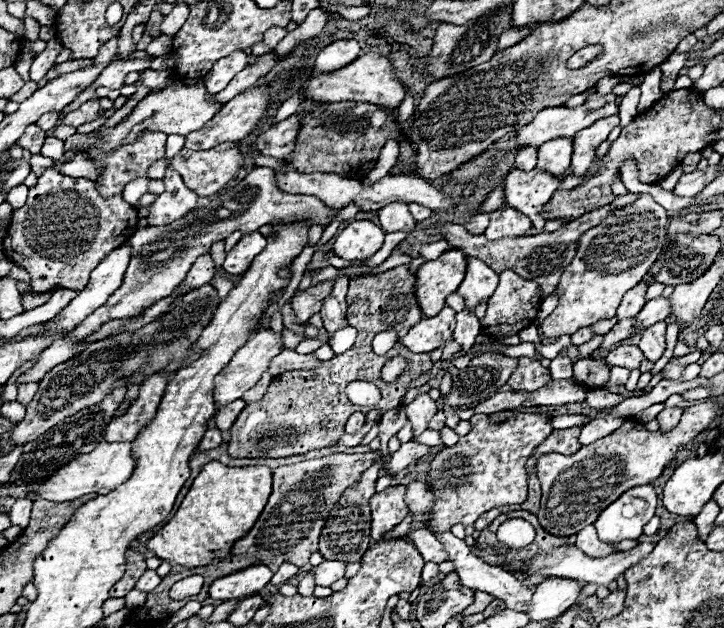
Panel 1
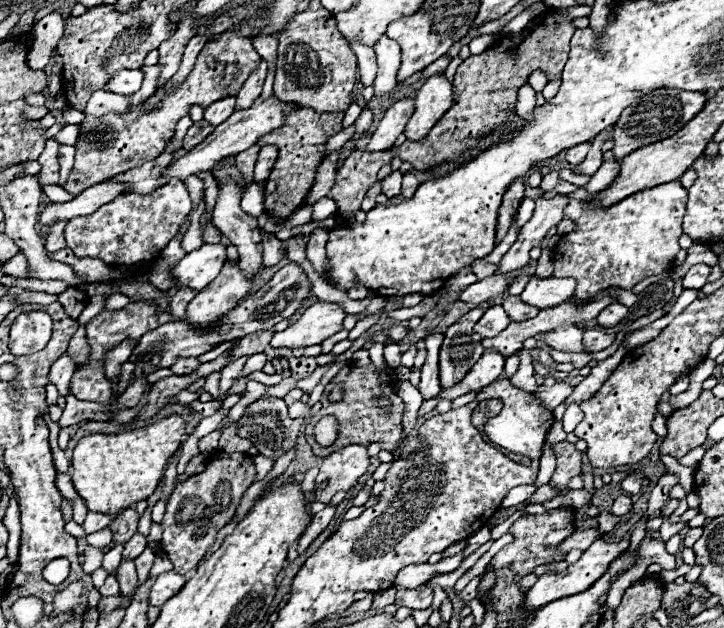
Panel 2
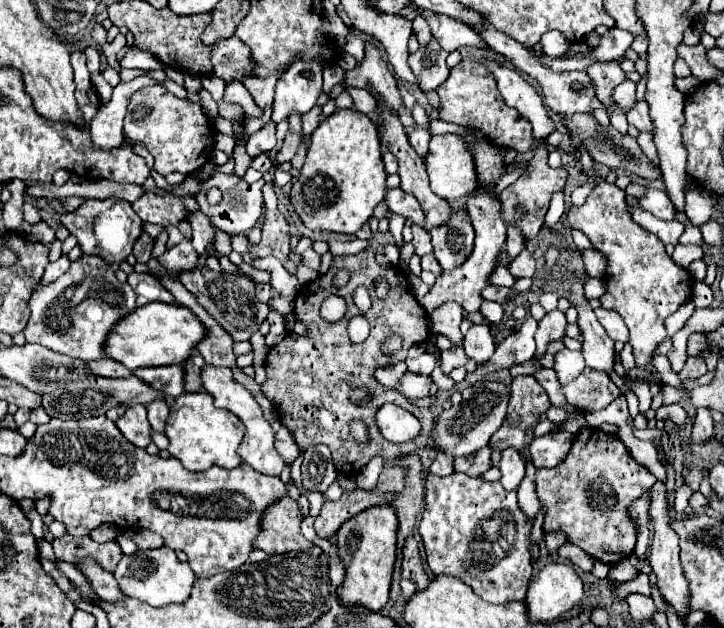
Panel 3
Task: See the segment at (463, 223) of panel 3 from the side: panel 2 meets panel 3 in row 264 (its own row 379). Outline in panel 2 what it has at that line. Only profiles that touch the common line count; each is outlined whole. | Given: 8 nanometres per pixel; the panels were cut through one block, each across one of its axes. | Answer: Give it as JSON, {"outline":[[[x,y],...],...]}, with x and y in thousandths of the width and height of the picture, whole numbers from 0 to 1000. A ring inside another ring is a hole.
{"outline":[[[655,490],[638,506],[633,506],[619,525],[613,548],[608,554],[608,608],[610,618],[622,618],[627,608],[638,605],[649,586],[666,567],[666,535],[655,532],[655,516],[666,506],[669,490]]]}

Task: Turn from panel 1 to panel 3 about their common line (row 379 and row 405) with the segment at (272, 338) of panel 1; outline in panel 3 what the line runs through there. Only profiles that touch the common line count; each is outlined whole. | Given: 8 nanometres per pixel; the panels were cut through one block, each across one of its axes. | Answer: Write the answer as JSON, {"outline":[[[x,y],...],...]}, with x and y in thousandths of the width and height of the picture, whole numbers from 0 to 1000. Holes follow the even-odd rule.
{"outline":[[[285,583],[285,589],[279,592],[279,611],[285,618],[285,624],[290,624],[296,631],[296,643],[301,650],[318,653],[323,656],[340,678],[340,694],[334,701],[334,736],[348,742],[351,748],[362,752],[362,755],[373,755],[373,758],[387,758],[390,745],[392,745],[392,729],[381,720],[381,691],[378,682],[373,678],[373,672],[362,662],[362,650],[359,643],[351,637],[351,631],[320,602],[320,589],[318,586],[298,586],[298,583]]]}

